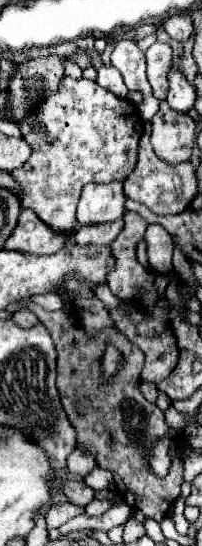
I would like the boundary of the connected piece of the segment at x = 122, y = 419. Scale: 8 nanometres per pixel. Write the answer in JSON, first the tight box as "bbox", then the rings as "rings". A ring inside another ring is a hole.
{"bbox":[22,300,184,522],"rings":[[[32,300],[22,302],[28,306],[30,312],[34,312],[40,318],[40,322],[48,328],[54,340],[58,352],[58,390],[62,396],[62,406],[66,408],[66,414],[78,432],[78,446],[90,450],[96,458],[96,464],[112,472],[114,484],[130,508],[136,508],[144,512],[148,518],[162,522],[162,500],[166,504],[172,504],[178,498],[184,480],[182,462],[174,456],[178,442],[172,444],[172,466],[166,478],[154,476],[142,458],[144,452],[152,448],[156,440],[168,432],[164,412],[156,404],[146,402],[138,390],[144,354],[138,350],[138,346],[132,344],[130,354],[124,358],[122,368],[116,374],[116,380],[112,380],[110,386],[98,386],[98,374],[90,372],[98,372],[100,368],[100,362],[94,362],[94,354],[100,354],[102,340],[96,338],[88,342],[84,328],[74,312],[46,312]]]}

